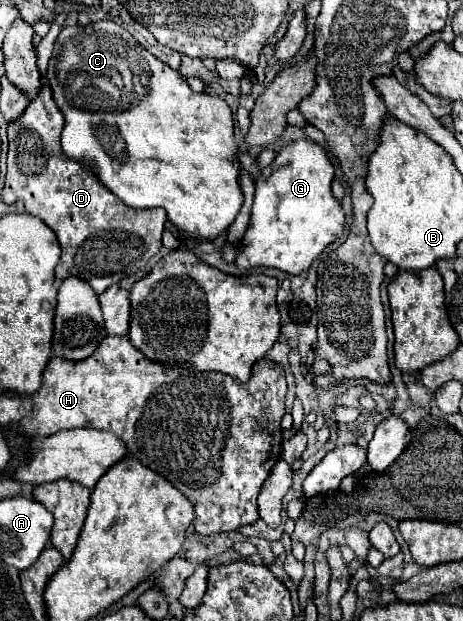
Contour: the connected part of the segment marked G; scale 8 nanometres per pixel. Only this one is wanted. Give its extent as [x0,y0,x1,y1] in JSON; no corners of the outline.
[236,140,346,276]

